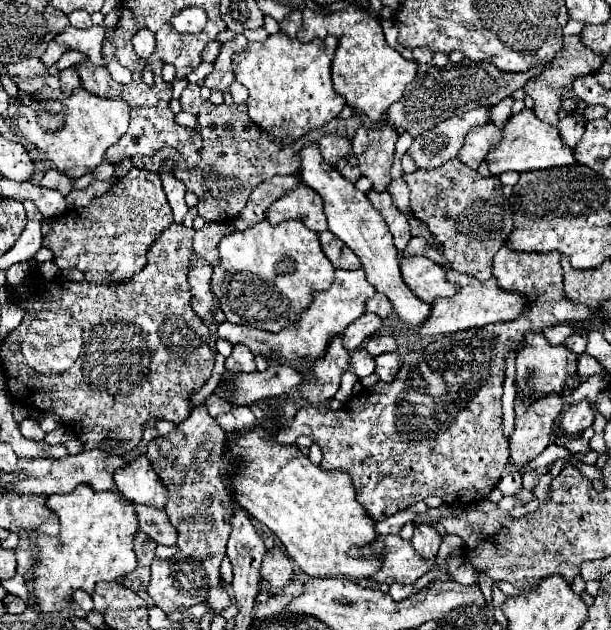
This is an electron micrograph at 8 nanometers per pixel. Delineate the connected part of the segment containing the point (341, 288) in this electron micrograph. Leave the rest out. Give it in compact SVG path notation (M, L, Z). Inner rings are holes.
M337 269L335 281L329 285L329 289L317 291L313 295L313 303L311 303L309 311L301 313L299 327L291 327L291 329L285 329L285 331L273 335L273 333L253 329L253 327L235 325L235 323L225 321L225 323L217 325L217 337L223 337L233 345L245 343L253 351L253 355L265 355L267 359L281 359L281 357L283 359L299 359L299 357L319 359L319 357L323 357L327 341L331 341L331 337L341 333L351 321L361 317L365 311L365 301L371 299L373 295L375 295L375 287L367 281L363 269L355 269L355 271Z

